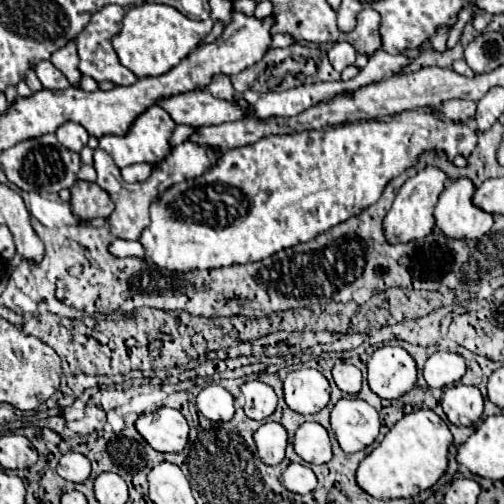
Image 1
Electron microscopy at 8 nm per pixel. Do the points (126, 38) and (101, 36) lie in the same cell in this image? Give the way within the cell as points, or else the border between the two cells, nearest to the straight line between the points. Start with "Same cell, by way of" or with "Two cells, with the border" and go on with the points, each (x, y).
Two cells, with the border (125, 9), (121, 30), (114, 34), (112, 44), (119, 58), (119, 63), (123, 67), (130, 69), (138, 78)

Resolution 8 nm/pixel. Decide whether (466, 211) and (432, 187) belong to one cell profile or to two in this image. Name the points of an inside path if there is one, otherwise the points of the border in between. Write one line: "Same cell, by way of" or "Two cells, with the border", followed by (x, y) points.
Two cells, with the border (436, 229), (435, 207), (439, 202), (441, 193), (445, 190), (446, 184), (450, 180)

